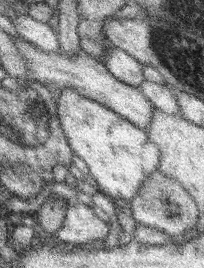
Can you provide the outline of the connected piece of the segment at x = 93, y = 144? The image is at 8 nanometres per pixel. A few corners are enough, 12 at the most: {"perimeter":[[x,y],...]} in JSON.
{"perimeter":[[61,90],[56,114],[98,190],[130,201],[160,154],[145,131]]}

